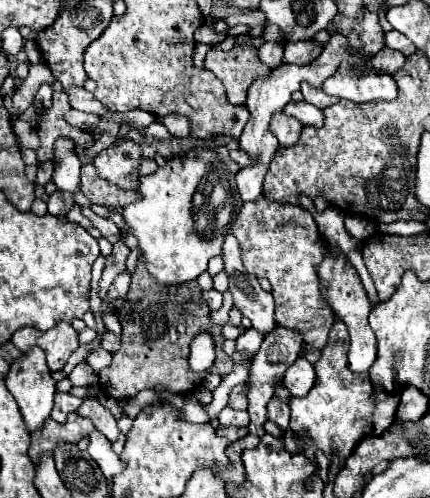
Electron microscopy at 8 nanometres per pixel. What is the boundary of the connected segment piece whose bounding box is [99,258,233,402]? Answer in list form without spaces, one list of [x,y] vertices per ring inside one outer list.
[[[139,258],[127,300],[133,302],[133,316],[121,322],[123,326],[121,348],[113,354],[111,366],[99,372],[99,384],[107,396],[121,402],[133,398],[141,390],[147,388],[155,390],[159,386],[171,394],[191,394],[193,388],[199,386],[201,374],[189,372],[187,358],[189,358],[189,346],[199,332],[209,332],[215,340],[217,360],[213,362],[213,368],[219,368],[217,372],[221,376],[233,370],[231,356],[227,356],[221,350],[221,344],[225,340],[221,336],[221,326],[209,322],[209,308],[203,302],[201,290],[195,280],[185,282],[183,286],[177,288],[163,286],[151,278],[143,258]]]

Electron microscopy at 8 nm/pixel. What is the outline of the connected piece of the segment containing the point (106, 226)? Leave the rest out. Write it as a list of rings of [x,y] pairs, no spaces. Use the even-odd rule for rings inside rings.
[[[83,208],[82,213],[85,218],[89,218],[91,224],[101,232],[101,236],[107,238],[111,244],[115,244],[115,242],[121,238],[121,230],[115,226],[115,222],[97,216],[97,214],[95,214],[90,208]]]

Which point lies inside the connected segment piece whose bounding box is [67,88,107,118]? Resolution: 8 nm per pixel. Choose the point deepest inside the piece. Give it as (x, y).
(82, 100)

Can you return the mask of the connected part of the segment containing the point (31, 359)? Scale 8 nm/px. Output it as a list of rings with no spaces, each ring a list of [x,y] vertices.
[[[35,346],[35,348],[31,348],[31,352],[27,352],[25,356],[13,360],[11,370],[9,370],[7,378],[5,378],[5,384],[7,384],[9,392],[15,396],[17,404],[19,404],[19,410],[21,410],[21,414],[23,414],[23,420],[25,420],[27,430],[29,430],[29,432],[41,430],[41,428],[43,428],[43,422],[45,422],[47,418],[51,418],[53,396],[55,396],[55,380],[53,380],[51,374],[49,374],[49,368],[47,368],[43,350],[39,350],[39,348]]]

